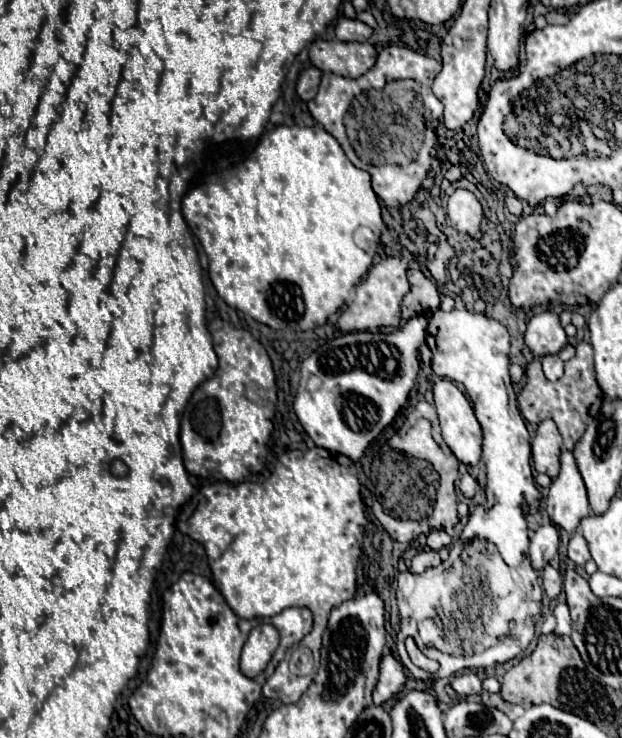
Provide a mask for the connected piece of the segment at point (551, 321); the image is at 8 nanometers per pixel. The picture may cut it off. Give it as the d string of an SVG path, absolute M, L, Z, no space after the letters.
M542 311L528 321L528 329L524 335L526 347L536 355L554 355L566 345L566 333L560 323L560 317L554 311Z

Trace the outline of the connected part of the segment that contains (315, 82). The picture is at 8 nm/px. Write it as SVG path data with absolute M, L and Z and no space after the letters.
M308 67L306 71L300 73L298 83L296 83L296 91L302 101L310 101L316 97L316 91L320 87L320 75L322 75L322 71L316 67Z

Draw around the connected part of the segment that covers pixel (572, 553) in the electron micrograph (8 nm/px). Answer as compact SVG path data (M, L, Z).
M576 531L568 543L568 559L574 561L576 565L586 565L586 561L590 561L590 551L586 547L584 537Z

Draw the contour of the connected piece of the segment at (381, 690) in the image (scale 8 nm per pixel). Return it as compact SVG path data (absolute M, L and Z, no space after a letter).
M388 651L380 663L380 681L374 689L374 703L384 705L390 697L400 693L406 685L406 675L402 663Z

